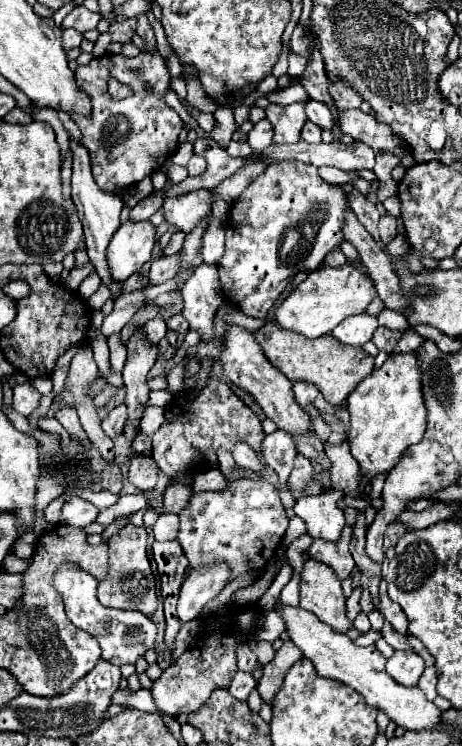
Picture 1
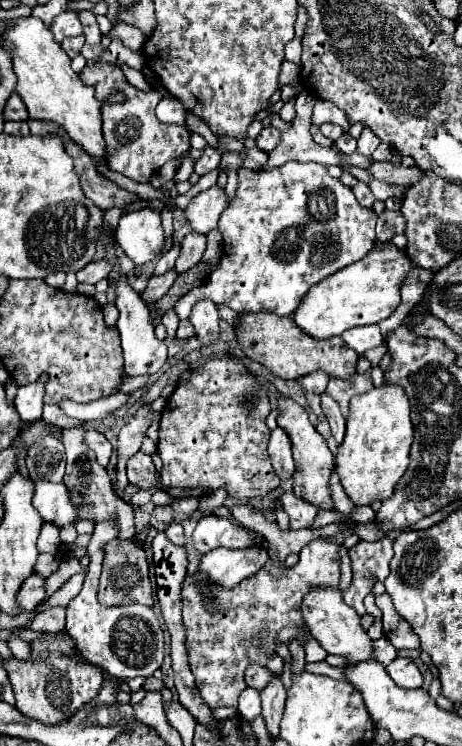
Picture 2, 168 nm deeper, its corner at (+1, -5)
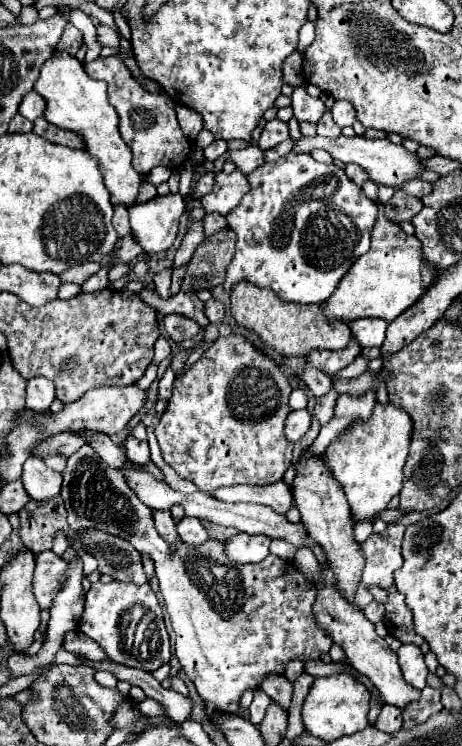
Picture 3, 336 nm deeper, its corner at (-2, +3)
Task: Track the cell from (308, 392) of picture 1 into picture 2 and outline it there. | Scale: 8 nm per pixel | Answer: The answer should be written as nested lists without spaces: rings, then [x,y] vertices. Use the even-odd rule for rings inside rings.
[[[317,371],[317,373],[309,373],[309,375],[301,377],[301,379],[299,379],[299,385],[303,387],[303,391],[319,393],[319,395],[321,395],[321,393],[325,391],[325,387],[327,387],[327,381],[329,381],[329,377],[327,377],[325,373]]]

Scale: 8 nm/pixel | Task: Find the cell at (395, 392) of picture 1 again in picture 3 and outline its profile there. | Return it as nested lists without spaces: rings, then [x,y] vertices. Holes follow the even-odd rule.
[[[376,403],[372,417],[364,423],[354,423],[342,439],[332,443],[324,453],[324,463],[334,479],[344,489],[354,521],[368,521],[386,509],[390,499],[402,489],[402,469],[412,437],[412,419],[392,403]]]

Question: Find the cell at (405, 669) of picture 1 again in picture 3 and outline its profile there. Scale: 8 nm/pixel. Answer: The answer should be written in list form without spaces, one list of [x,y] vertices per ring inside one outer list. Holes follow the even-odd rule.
[[[402,645],[398,649],[398,659],[400,659],[400,669],[404,673],[404,679],[416,687],[424,689],[426,687],[426,675],[428,667],[424,663],[424,655],[418,649],[418,645]]]

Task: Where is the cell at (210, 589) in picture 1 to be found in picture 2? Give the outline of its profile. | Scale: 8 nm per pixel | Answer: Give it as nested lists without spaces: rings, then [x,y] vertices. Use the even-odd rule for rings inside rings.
[[[261,545],[249,547],[245,551],[219,547],[201,557],[197,571],[201,575],[207,575],[215,585],[231,589],[243,579],[257,573],[267,563],[267,559],[267,551]]]

